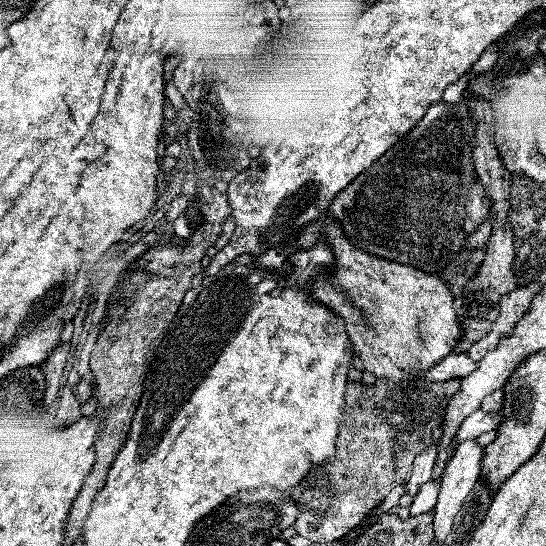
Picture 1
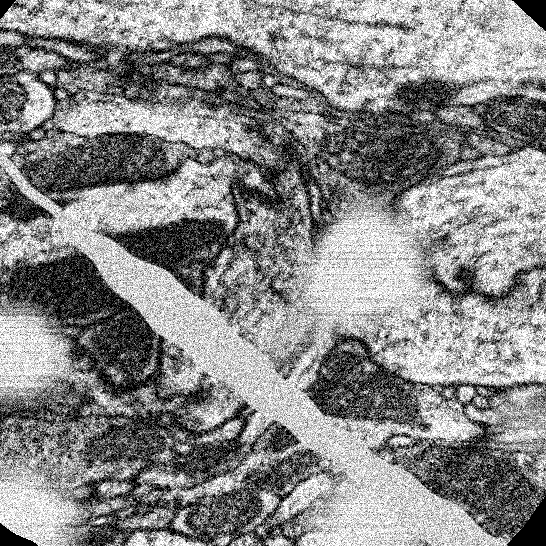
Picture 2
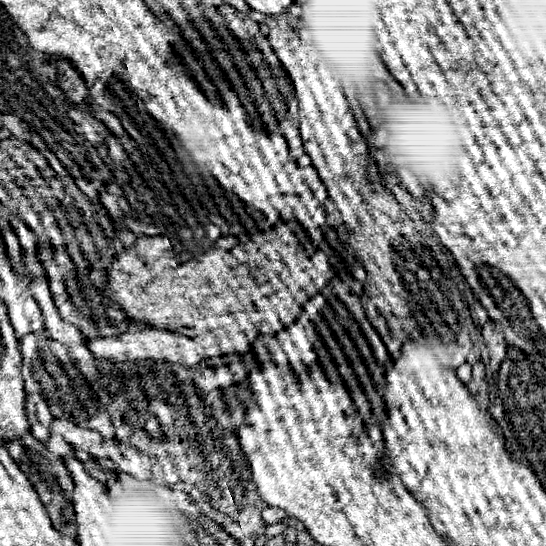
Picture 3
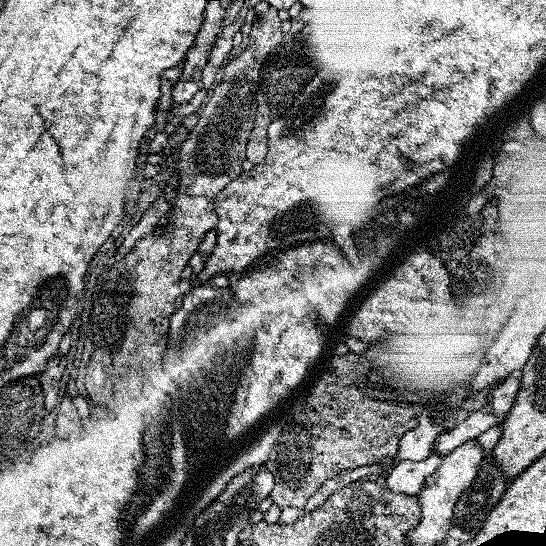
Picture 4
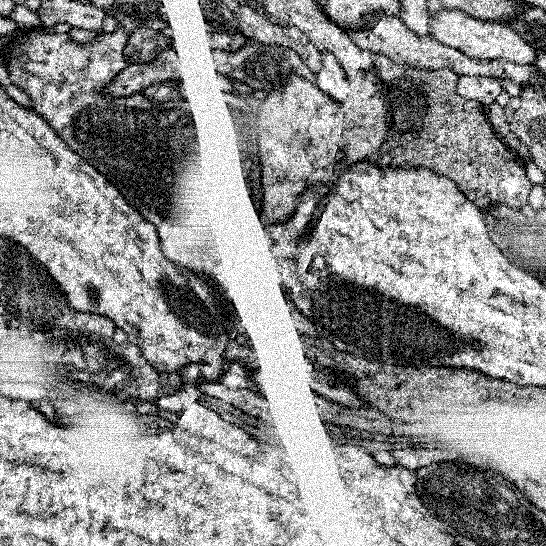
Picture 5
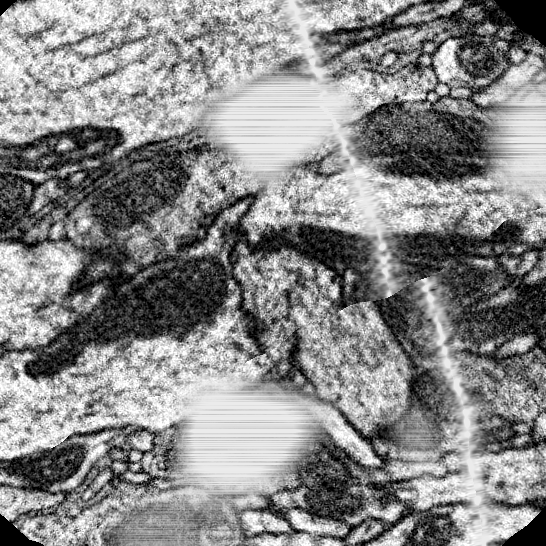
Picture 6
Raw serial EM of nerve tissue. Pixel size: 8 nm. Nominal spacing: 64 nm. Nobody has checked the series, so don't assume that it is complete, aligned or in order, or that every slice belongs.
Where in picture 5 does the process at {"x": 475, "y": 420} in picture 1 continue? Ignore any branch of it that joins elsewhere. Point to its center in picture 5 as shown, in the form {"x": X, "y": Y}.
{"x": 415, "y": 15}

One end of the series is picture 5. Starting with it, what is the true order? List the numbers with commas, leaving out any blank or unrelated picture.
5, 1, 4, 6, 3, 2

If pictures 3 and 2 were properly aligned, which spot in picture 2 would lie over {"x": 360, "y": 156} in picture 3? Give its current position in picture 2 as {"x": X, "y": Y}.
{"x": 241, "y": 114}

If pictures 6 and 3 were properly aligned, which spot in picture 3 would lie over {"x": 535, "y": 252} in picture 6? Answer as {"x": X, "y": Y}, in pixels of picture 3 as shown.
{"x": 85, "y": 94}

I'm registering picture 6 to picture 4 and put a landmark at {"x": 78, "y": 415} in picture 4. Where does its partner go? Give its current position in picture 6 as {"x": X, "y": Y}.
{"x": 42, "y": 245}

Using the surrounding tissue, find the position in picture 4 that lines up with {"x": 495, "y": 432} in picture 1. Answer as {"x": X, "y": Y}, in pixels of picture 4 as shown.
{"x": 510, "y": 426}

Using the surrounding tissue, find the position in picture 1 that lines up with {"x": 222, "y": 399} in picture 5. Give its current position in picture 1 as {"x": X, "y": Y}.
{"x": 156, "y": 232}

